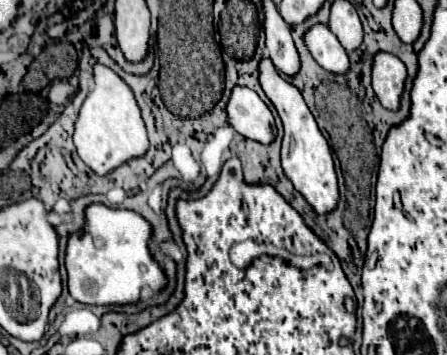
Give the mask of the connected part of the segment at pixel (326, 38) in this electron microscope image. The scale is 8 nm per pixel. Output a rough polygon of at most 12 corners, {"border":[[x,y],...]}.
{"border":[[315,23],[303,41],[331,73],[345,73],[349,57],[327,25]]}

